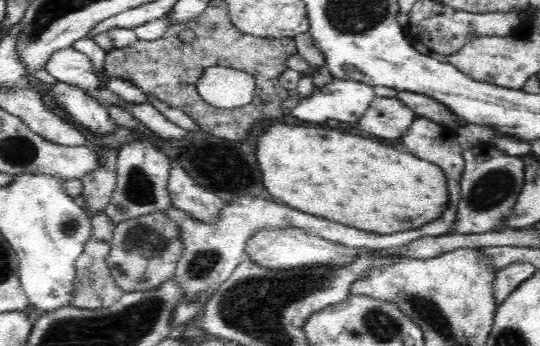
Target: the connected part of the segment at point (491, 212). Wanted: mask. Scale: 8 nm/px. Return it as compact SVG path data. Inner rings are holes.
M483 144L462 151L462 155L465 165L460 181L461 201L456 207L456 227L448 234L483 234L501 226L513 214L524 185L524 160Z

